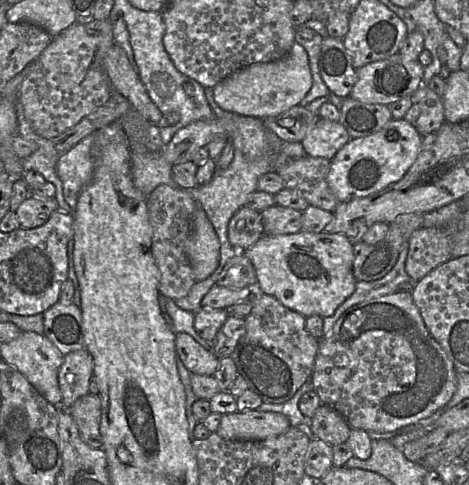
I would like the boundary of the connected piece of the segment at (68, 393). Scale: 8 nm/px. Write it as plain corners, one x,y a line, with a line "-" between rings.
86,349
64,357
58,374
61,406
64,409
68,410
77,399
89,393
89,382
93,376
92,357

